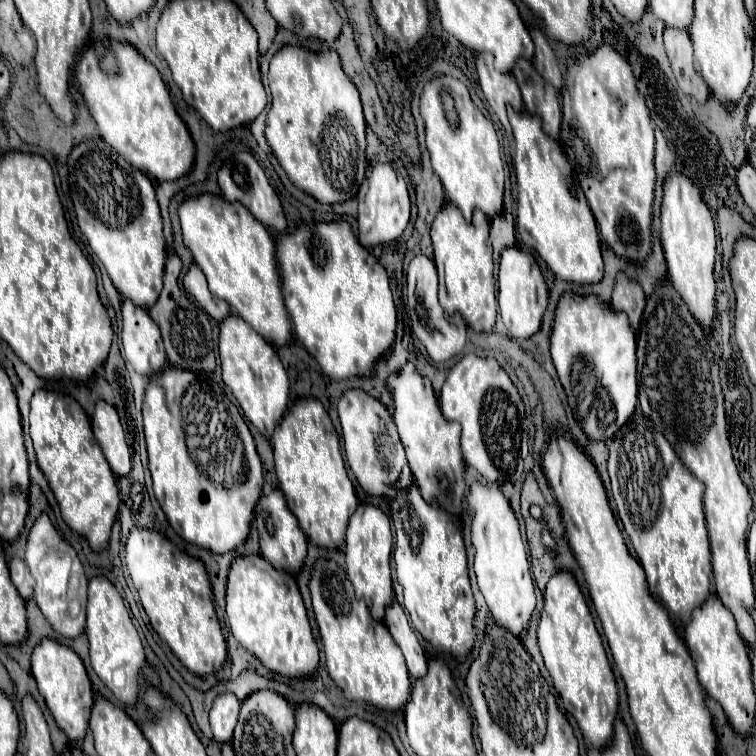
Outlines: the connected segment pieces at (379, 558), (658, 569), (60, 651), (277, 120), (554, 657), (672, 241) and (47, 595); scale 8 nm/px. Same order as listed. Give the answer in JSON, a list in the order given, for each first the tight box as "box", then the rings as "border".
[{"box":[344,504,394,620],"border":[[[360,504],[346,528],[346,550],[344,550],[346,572],[356,590],[356,598],[368,604],[374,620],[384,618],[384,610],[394,596],[390,580],[390,552],[392,552],[392,530],[386,514],[372,504]]]},{"box":[610,432,712,624],"border":[[[656,432],[656,446],[660,450],[662,462],[664,462],[664,476],[660,478],[660,488],[662,488],[662,510],[656,518],[656,522],[648,528],[636,528],[636,524],[630,518],[626,498],[622,496],[622,490],[618,486],[618,438],[610,440],[610,480],[612,480],[612,496],[618,504],[618,518],[624,524],[624,530],[632,538],[632,544],[636,548],[636,554],[644,566],[646,578],[650,592],[666,604],[670,612],[682,618],[686,624],[692,610],[698,608],[708,592],[710,592],[710,576],[712,576],[712,566],[710,566],[710,540],[708,540],[708,530],[706,530],[706,520],[704,520],[704,486],[688,472],[676,456],[674,448],[668,444],[668,440]]]},{"box":[32,638,94,740],"border":[[[44,638],[32,652],[32,676],[36,678],[38,690],[44,696],[46,706],[54,716],[56,724],[68,734],[70,740],[82,740],[88,730],[88,716],[90,716],[94,692],[80,656],[68,646]]]},{"box":[266,46,368,204],"border":[[[284,46],[270,60],[268,80],[272,108],[266,116],[266,140],[286,176],[324,204],[354,198],[368,168],[366,118],[360,92],[344,72],[338,52],[316,54]]]},{"box":[538,570,618,748],"border":[[[560,570],[546,584],[544,608],[538,622],[538,644],[566,712],[576,718],[586,740],[598,748],[606,746],[614,732],[618,688],[590,608],[570,572]]]},{"box":[662,172,716,330],"border":[[[676,172],[664,182],[664,200],[662,200],[662,248],[668,262],[668,280],[680,292],[682,300],[688,304],[692,314],[708,330],[716,318],[716,300],[714,300],[714,258],[716,258],[716,226],[712,212],[702,200],[698,186]]]},{"box":[26,512,88,638],"border":[[[42,512],[30,534],[26,544],[26,564],[36,580],[34,586],[34,598],[38,602],[38,608],[46,616],[46,620],[52,624],[52,628],[66,636],[76,638],[84,632],[86,624],[86,600],[88,600],[88,578],[84,574],[84,566],[76,554],[76,550],[60,536],[60,532],[54,528],[50,516]]]}]

